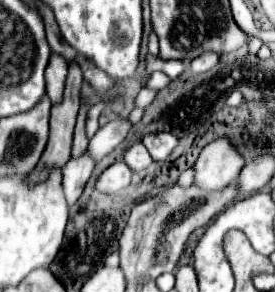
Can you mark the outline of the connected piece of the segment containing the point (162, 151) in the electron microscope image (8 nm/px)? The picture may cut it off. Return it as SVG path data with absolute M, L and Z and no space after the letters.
M149 133L141 139L141 143L147 147L147 151L155 161L163 161L175 149L177 137L171 133Z

